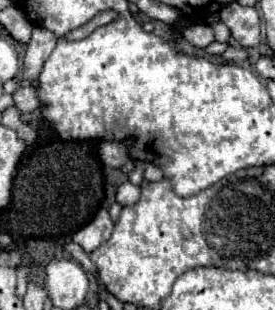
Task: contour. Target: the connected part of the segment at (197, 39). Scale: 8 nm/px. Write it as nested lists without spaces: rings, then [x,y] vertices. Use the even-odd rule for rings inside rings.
[[[191,24],[183,30],[183,36],[197,48],[205,48],[215,40],[213,38],[213,28],[207,26],[207,24]]]

